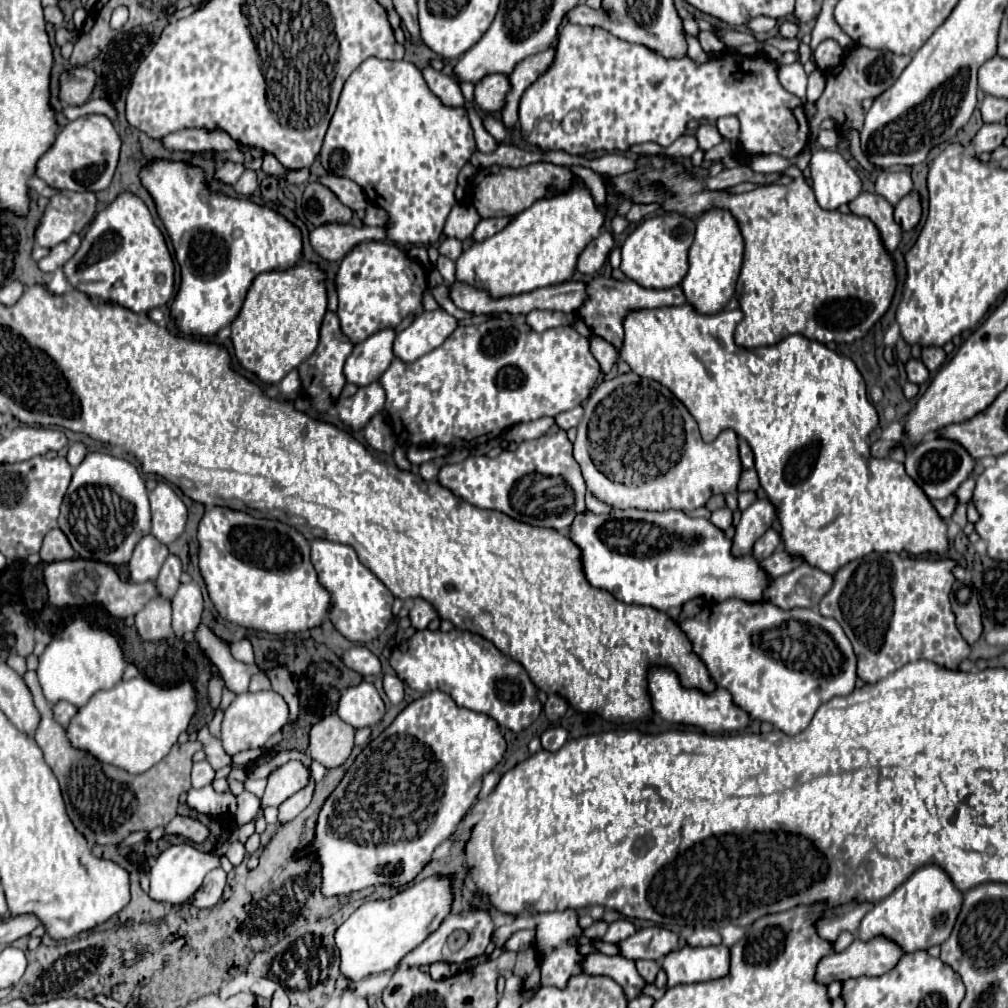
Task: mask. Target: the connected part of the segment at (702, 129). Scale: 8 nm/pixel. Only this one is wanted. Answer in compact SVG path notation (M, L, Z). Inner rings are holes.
M707 122L699 126L699 130L697 130L695 136L697 136L697 140L699 140L699 148L703 148L703 150L711 150L713 146L717 146L717 144L723 142L723 136L719 134L717 126L707 124Z

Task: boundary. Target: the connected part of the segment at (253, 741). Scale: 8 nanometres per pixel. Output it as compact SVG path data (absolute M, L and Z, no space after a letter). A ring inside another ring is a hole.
M275 690L243 692L225 710L225 716L223 716L223 722L221 722L223 750L229 756L235 756L237 752L247 750L247 748L259 748L275 732L279 732L287 722L289 722L289 708L287 708L287 704L285 704L281 694L277 694Z

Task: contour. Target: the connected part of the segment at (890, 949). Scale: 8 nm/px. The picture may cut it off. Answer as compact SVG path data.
M855 938L849 948L831 952L817 964L815 980L829 986L835 980L843 982L845 978L885 974L885 970L891 970L897 964L901 954L903 950L897 950L897 946L885 942L885 938L877 938L877 942L861 942Z

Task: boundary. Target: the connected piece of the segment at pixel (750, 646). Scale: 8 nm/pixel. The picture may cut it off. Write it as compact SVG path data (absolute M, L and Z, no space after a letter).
M727 600L705 606L695 618L681 624L683 632L693 644L695 654L705 662L711 678L733 694L739 708L761 722L771 722L781 732L793 736L805 730L815 710L833 696L847 696L857 682L857 656L849 638L833 618L823 618L813 608L781 610L771 602L743 602Z

